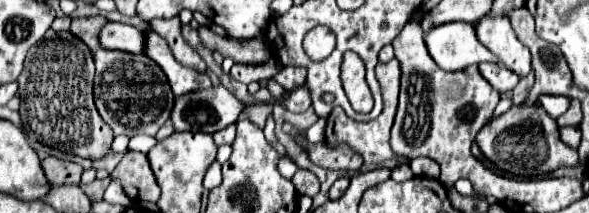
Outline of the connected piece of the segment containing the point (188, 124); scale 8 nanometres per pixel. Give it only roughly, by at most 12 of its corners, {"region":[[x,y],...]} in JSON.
{"region":[[224,85],[176,97],[176,131],[216,133],[238,119]]}

